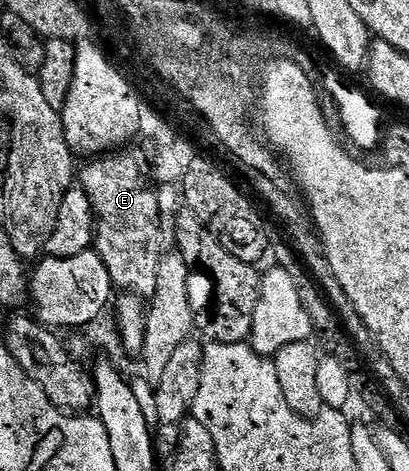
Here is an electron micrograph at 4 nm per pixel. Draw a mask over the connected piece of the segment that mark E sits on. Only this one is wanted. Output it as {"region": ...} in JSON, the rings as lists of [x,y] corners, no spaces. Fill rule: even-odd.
{"region":[[[125,153],[105,154],[90,163],[85,185],[96,215],[94,247],[120,291],[153,298],[165,256],[176,248],[174,227],[169,225],[170,213],[161,212],[163,202],[144,160]]]}

